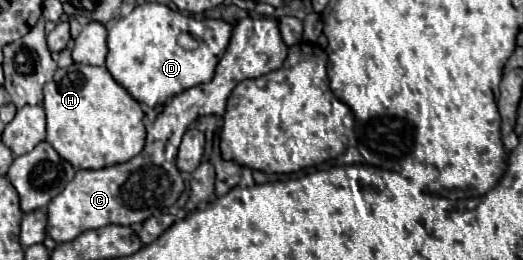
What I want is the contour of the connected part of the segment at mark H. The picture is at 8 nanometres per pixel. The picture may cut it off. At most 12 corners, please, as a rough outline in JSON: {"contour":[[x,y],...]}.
{"contour":[[105,66],[43,86],[47,142],[75,170],[145,146],[143,110]]}

